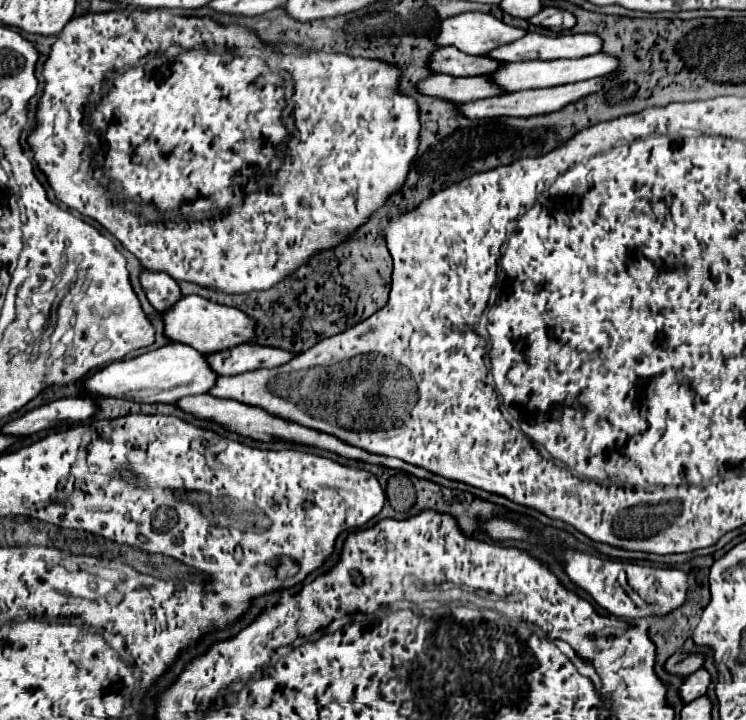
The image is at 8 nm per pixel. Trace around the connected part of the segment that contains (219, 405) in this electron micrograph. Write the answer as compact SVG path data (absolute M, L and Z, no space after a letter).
M209 393L205 395L193 395L193 397L187 397L187 399L179 399L179 407L185 409L187 413L193 413L201 419L211 419L211 421L217 421L219 425L223 425L225 429L229 431L235 431L239 435L245 435L245 437L251 437L251 439L257 439L257 441L265 441L265 435L273 437L273 439L285 439L285 441L293 441L293 443L301 443L301 445L313 445L313 447L319 447L319 449L327 449L327 451L333 451L341 457L347 457L347 459L361 459L361 461L367 461L367 463L375 463L375 465L385 465L385 467L391 467L391 469L399 469L399 471L405 471L405 473L411 473L415 477L421 477L421 479L429 479L433 483L439 483L439 485L445 485L445 487L457 487L457 489L465 489L469 491L471 487L465 485L465 483L459 483L459 481L449 481L449 479L443 479L441 475L433 475L431 471L427 469L421 469L421 467L415 467L411 463L405 463L401 459L395 459L395 457L385 457L385 455L373 455L373 453L367 453L359 447L353 447L349 443L343 443L339 437L335 435L329 435L329 433L323 433L323 431L317 431L317 429L311 429L311 427L303 427L295 421L289 421L289 419L281 419L277 415L271 415L267 411L263 411L261 407L251 407L251 405L245 405L245 403L237 403L235 399L219 399L219 397L213 397Z

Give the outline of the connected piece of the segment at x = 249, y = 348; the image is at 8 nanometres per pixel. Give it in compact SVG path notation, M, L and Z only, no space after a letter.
M239 345L227 351L211 353L209 363L219 375L241 375L255 369L273 369L289 363L295 353L277 349L277 347L263 347L263 345Z

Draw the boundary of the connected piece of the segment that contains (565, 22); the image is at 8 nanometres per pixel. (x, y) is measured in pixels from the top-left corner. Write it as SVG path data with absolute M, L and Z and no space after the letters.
M545 7L539 15L531 17L529 19L531 23L535 25L541 25L541 27L547 27L551 31L569 31L571 27L575 27L575 15L565 11L565 9L559 9L559 7Z

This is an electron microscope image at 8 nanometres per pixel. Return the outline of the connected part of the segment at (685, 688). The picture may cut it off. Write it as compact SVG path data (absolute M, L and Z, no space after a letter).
M701 667L699 671L691 673L691 675L685 679L685 683L683 683L681 689L679 689L679 695L683 697L685 703L691 703L693 699L697 699L697 697L701 697L701 695L707 693L709 683L711 683L711 675L709 675L709 671L707 671L705 667Z

